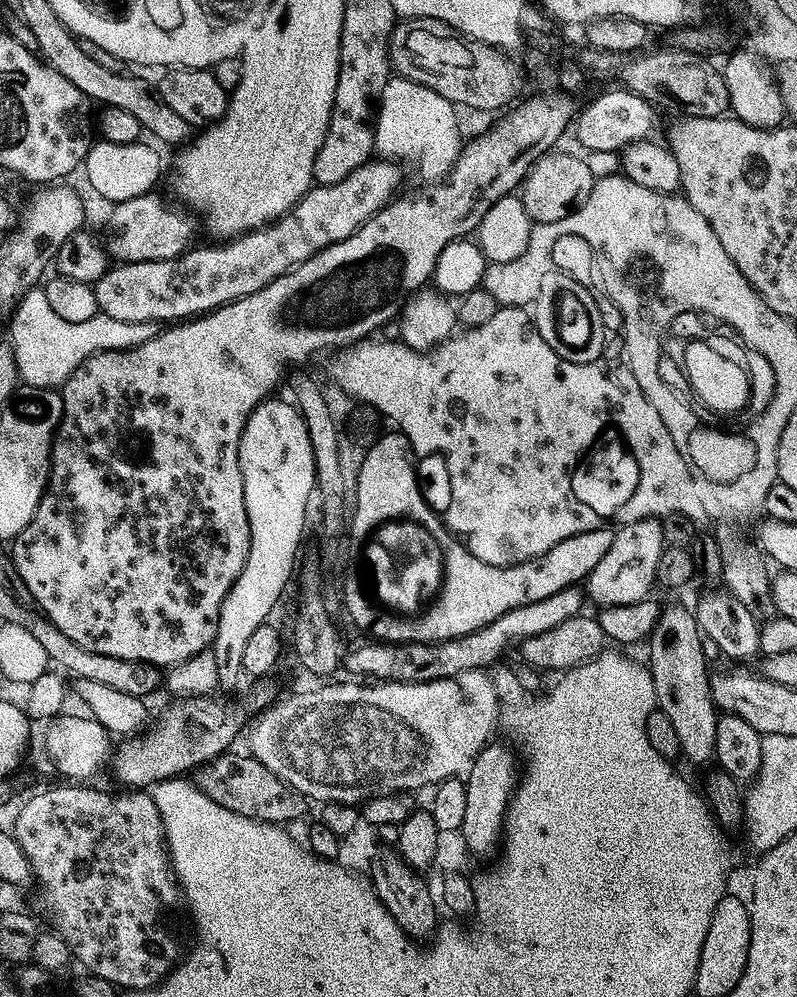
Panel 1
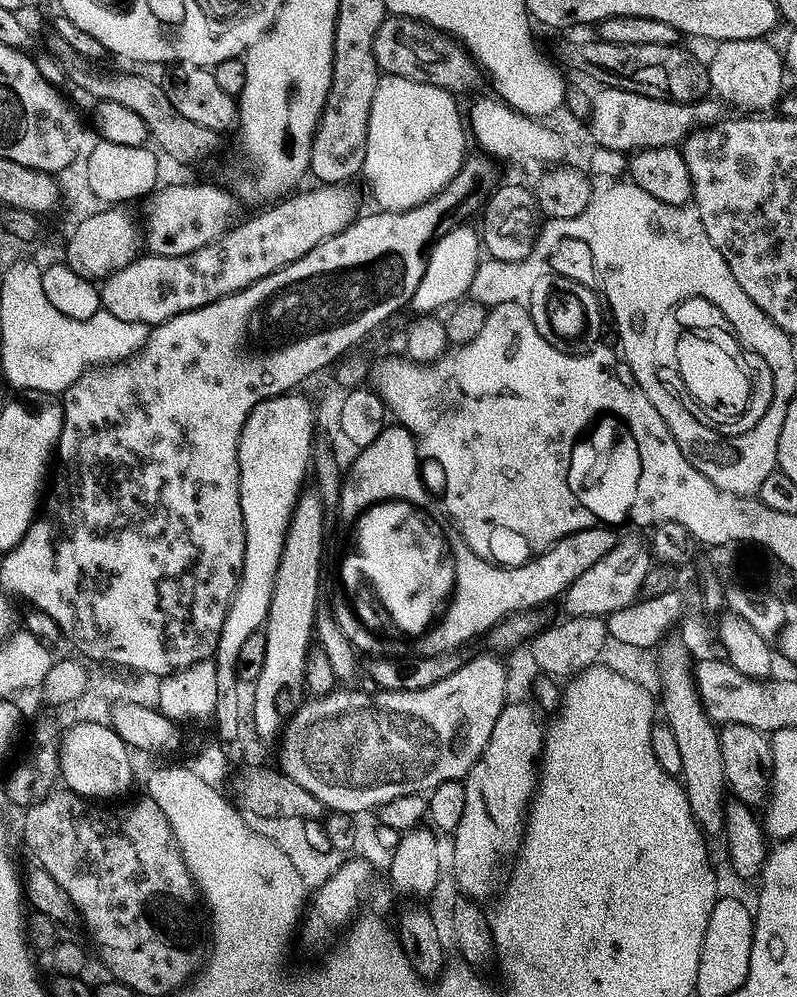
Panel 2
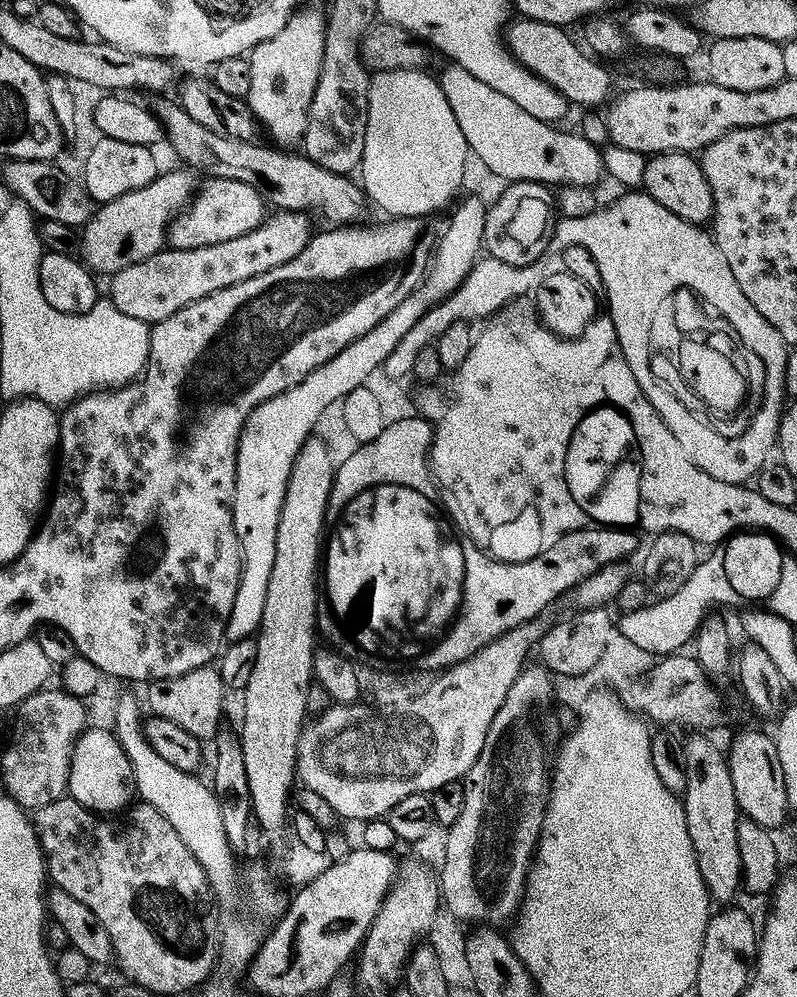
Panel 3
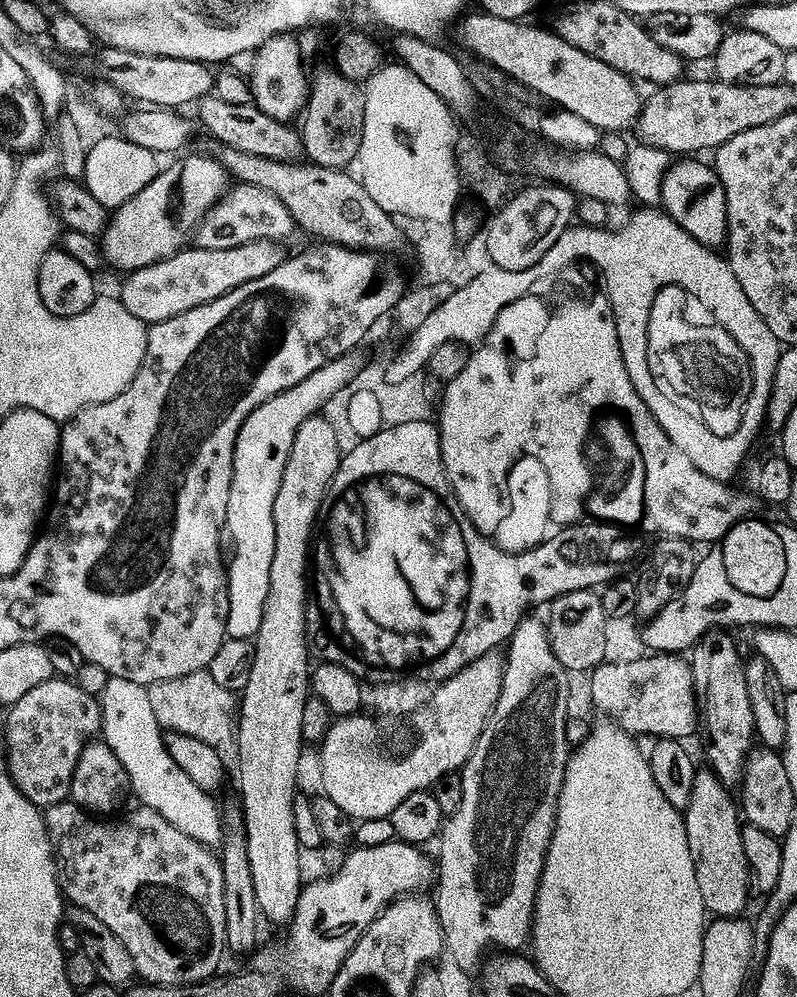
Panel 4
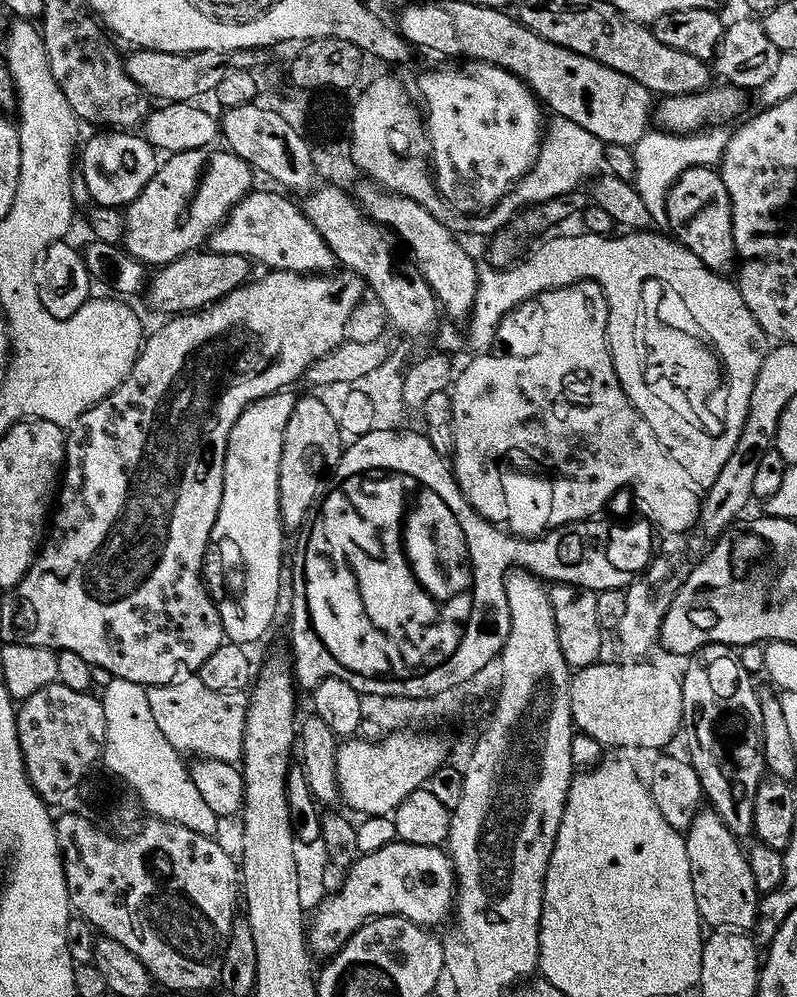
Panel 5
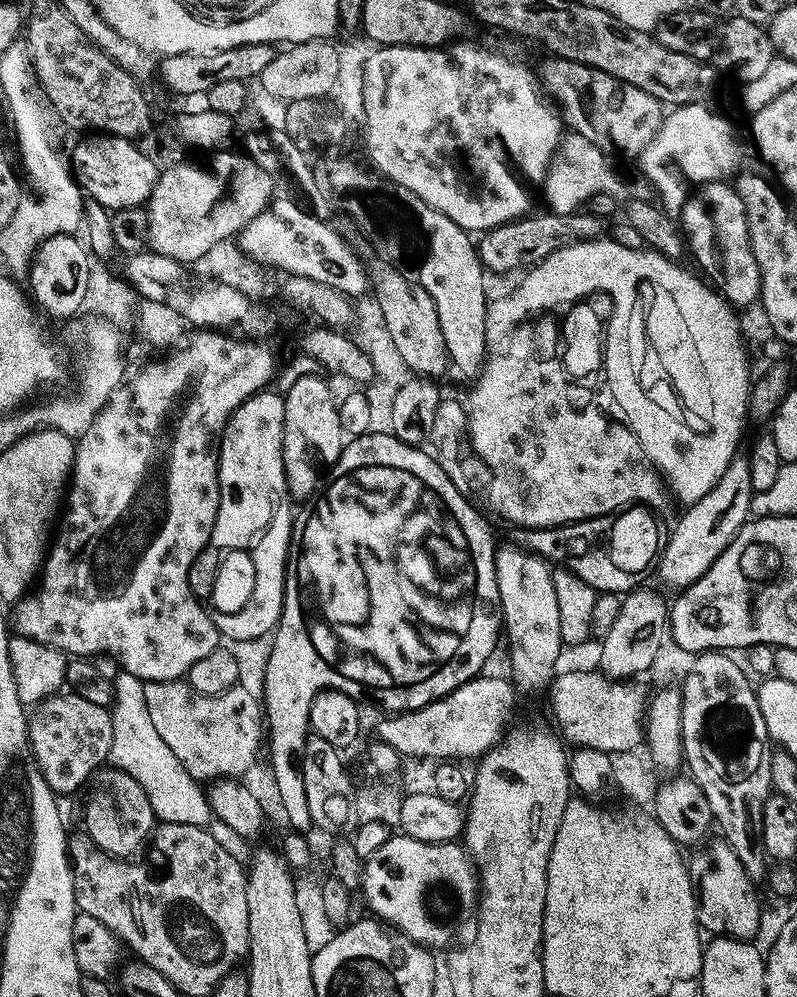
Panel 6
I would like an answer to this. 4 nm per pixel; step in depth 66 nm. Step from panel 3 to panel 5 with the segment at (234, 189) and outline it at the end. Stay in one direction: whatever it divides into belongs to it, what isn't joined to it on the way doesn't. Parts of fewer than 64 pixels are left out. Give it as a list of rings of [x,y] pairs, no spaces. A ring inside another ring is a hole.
[[[253,190],[248,195],[241,198],[236,205],[229,210],[228,216],[217,228],[208,235],[206,241],[207,251],[217,252],[225,256],[226,254],[238,254],[248,257],[249,261],[265,264],[263,267],[277,272],[298,272],[301,274],[328,274],[333,271],[332,267],[337,267],[336,256],[326,246],[322,234],[314,230],[314,226],[304,217],[299,203],[291,204],[284,196],[279,196],[276,192],[259,192]]]

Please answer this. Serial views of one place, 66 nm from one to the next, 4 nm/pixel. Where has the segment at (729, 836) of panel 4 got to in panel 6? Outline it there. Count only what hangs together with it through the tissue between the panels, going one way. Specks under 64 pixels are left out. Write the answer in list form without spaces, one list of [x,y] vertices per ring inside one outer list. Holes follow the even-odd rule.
[[[716,838],[693,856],[696,857],[690,860],[690,875],[692,891],[696,893],[696,921],[701,929],[712,932],[708,934],[713,937],[733,936],[735,940],[751,941],[760,928],[760,896],[756,893],[757,885],[742,870],[738,854],[730,850],[723,838]]]

